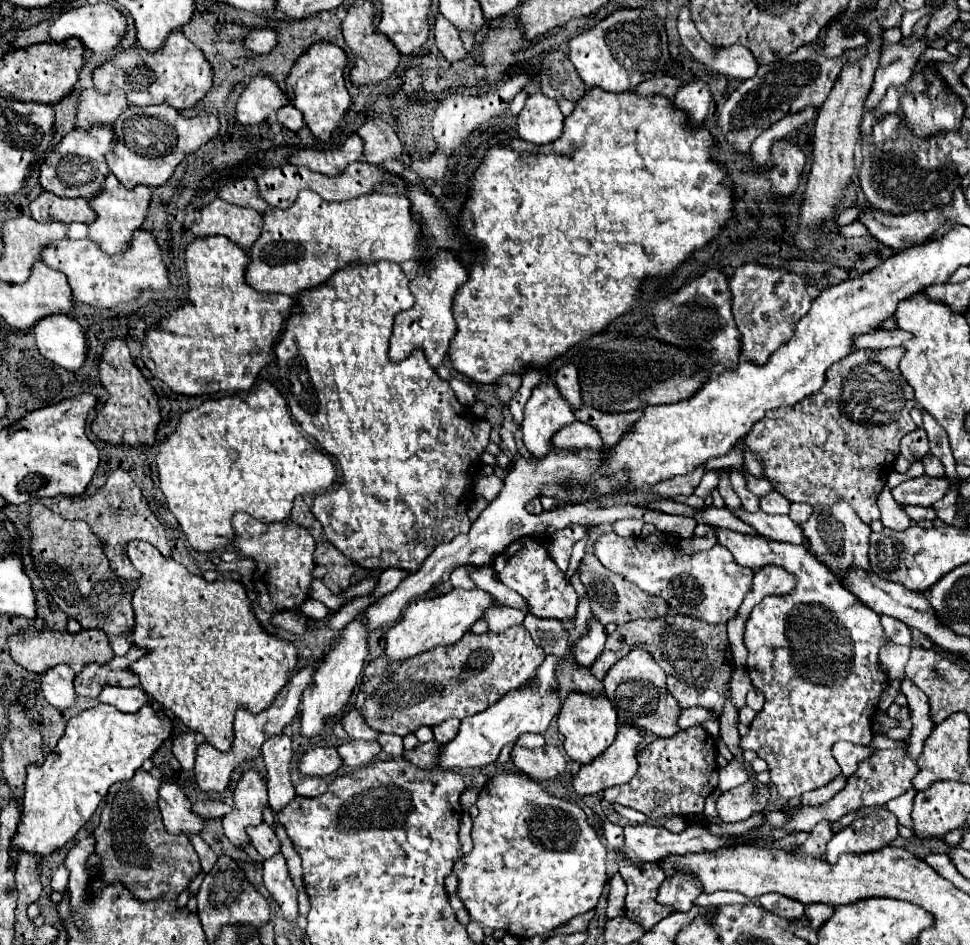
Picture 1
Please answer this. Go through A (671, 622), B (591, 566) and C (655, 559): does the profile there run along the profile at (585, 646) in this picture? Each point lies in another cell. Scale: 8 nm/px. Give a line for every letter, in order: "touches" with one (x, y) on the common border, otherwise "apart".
A: touches (600, 652)
B: touches (599, 620)
C: apart

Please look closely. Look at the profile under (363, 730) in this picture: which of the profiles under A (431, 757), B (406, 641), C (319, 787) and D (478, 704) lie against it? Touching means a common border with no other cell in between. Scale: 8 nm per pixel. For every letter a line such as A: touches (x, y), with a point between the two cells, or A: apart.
A: apart
B: apart
C: apart
D: touches (364, 719)

